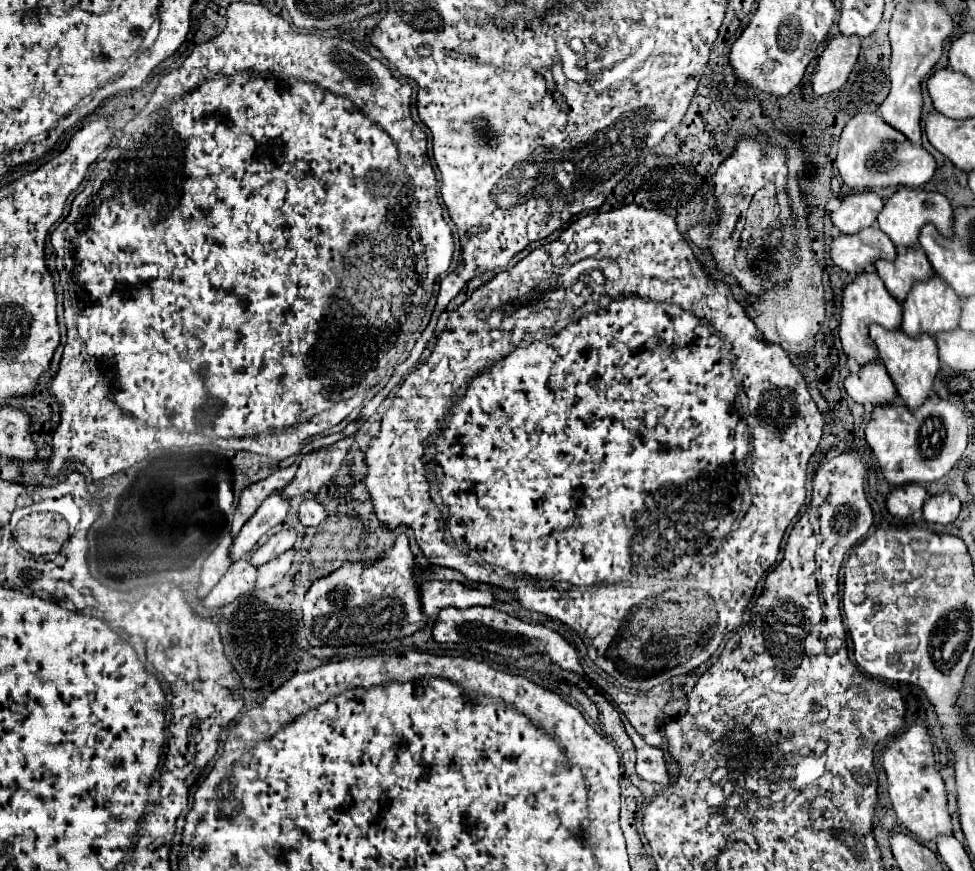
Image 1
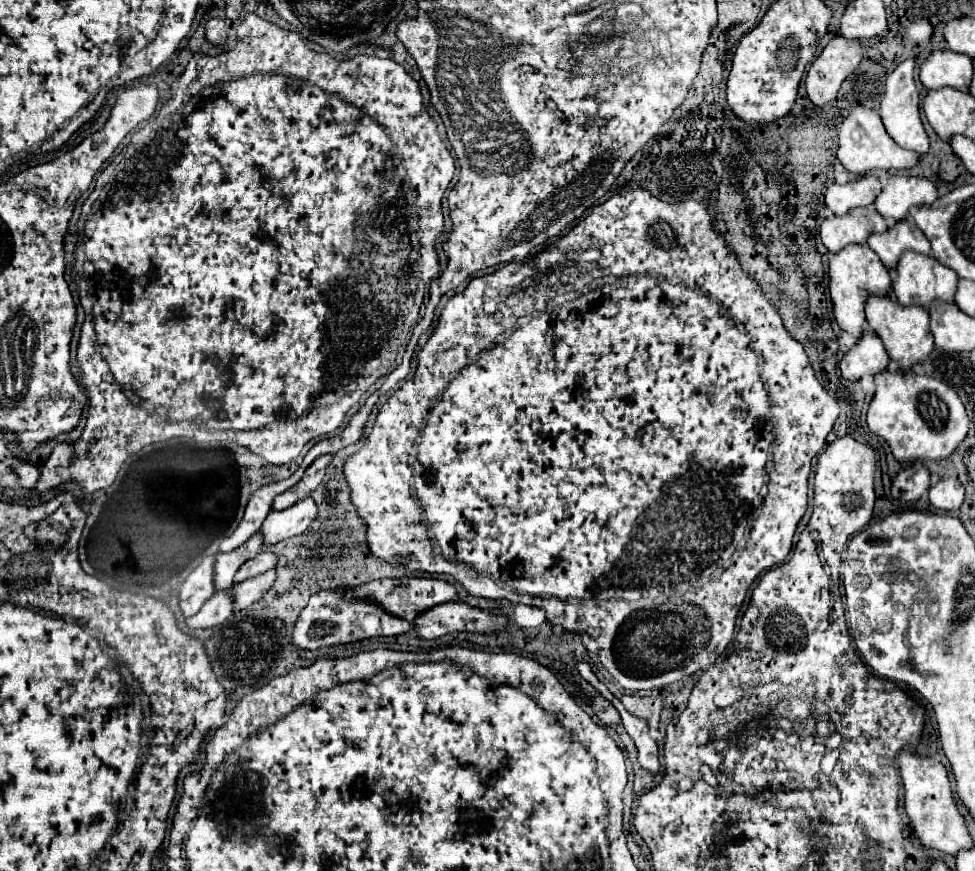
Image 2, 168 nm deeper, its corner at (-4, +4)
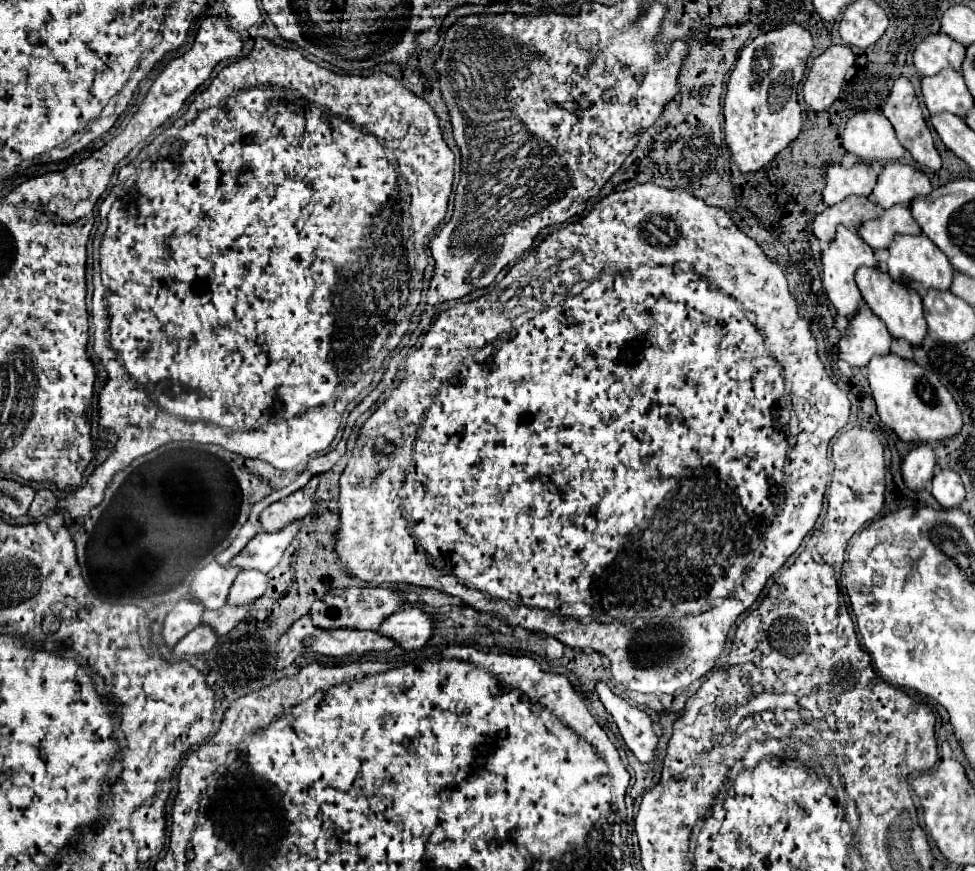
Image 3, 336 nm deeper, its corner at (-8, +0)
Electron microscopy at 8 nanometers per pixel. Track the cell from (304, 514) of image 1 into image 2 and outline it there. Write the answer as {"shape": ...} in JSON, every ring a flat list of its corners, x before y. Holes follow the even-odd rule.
{"shape":[[304,498,282,512,270,512,260,532,264,534,264,546,272,546,284,538,302,534,310,528,318,514,318,506,312,498]]}

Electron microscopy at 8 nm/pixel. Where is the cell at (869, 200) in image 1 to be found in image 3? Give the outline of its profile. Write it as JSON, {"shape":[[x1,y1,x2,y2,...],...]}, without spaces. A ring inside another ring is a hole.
{"shape":[[856,162,850,168,842,164,832,164,826,170,826,188,822,190,822,198,828,206,842,202,850,194,870,196,876,184,876,172,870,164]]}

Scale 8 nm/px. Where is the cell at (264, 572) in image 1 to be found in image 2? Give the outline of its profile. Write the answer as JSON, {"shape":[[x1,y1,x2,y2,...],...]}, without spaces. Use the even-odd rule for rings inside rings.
{"shape":[[276,568,264,572,256,578,248,578,244,582,236,584,234,586,234,604,236,604,234,610,248,608,252,602,260,600,266,594,266,590,274,584,274,580,276,580]]}

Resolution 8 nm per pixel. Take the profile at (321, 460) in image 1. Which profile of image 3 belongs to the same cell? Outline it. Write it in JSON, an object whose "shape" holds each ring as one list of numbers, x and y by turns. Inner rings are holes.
{"shape":[[318,476,312,478,312,482,308,482,302,490,290,494,284,500,278,500,274,504,270,504,262,514,260,514,260,524,264,532,276,532,282,530,284,526,302,520,314,504,314,492,318,486]]}

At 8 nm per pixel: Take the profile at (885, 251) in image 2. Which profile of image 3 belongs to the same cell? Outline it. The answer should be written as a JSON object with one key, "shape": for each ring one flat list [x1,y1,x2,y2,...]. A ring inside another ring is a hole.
{"shape":[[892,206,892,210,882,210,880,218,860,224,860,238,872,248,888,248,894,234,922,234,918,222,912,218,908,206]]}

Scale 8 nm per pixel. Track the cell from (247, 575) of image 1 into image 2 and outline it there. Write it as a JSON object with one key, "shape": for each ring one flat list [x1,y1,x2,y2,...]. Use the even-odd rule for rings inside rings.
{"shape":[[232,588,222,590,220,594,212,594,212,598,208,598,208,602,204,602,204,606,200,608,198,614,194,614,192,618,186,620,190,630,206,630,206,628,214,628,218,624,222,624,226,618,230,618,232,614]]}

